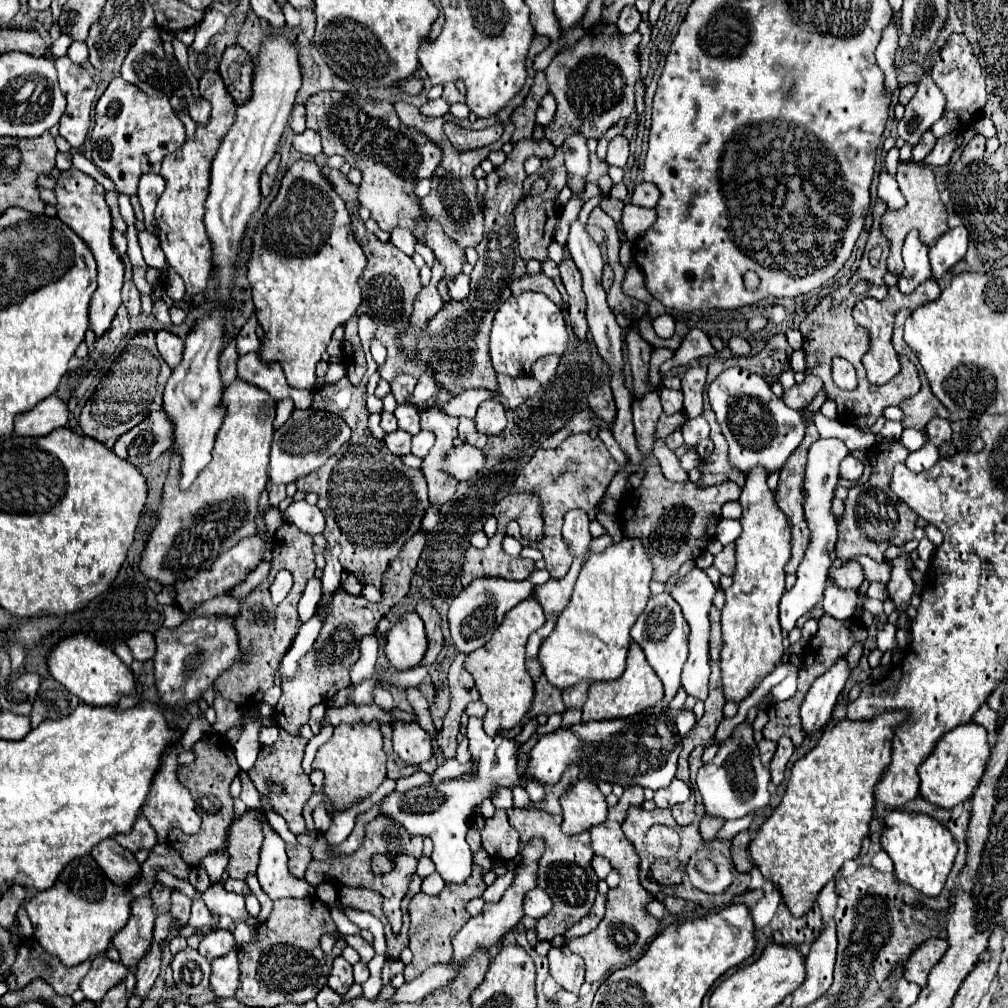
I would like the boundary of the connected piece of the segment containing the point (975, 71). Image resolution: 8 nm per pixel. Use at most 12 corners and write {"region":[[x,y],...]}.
{"region":[[951,34],[931,78],[947,98],[931,128],[969,128],[987,104],[985,78],[965,34]]}

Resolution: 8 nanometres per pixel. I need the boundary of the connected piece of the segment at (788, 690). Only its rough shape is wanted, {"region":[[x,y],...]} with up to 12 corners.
{"region":[[799,666],[771,690],[775,700],[795,694]]}

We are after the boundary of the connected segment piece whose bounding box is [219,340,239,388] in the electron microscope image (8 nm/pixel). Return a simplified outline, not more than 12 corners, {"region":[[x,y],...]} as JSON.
{"region":[[235,340],[223,350],[221,372],[223,386],[227,388],[231,380],[237,378],[237,348]]}

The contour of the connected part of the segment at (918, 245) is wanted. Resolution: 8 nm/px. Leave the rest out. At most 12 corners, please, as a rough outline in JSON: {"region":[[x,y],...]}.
{"region":[[909,232],[903,244],[905,272],[897,286],[911,294],[931,278],[929,248]]}

